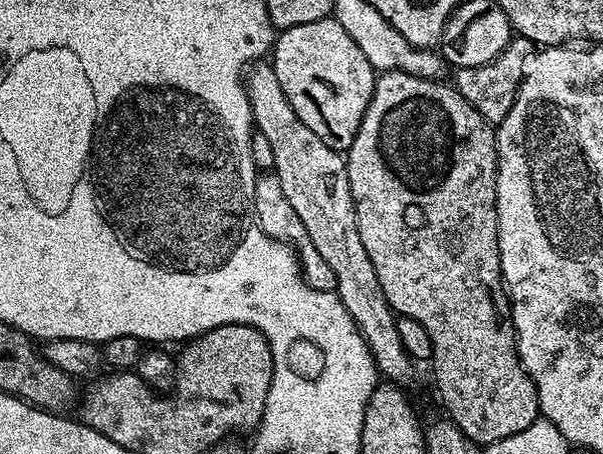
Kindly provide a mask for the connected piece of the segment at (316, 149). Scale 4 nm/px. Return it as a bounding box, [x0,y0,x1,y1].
[244,60,416,384]

